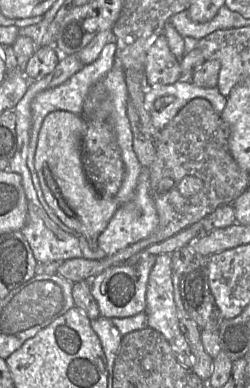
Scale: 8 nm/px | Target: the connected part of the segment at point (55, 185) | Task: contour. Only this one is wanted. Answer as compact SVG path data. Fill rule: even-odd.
M54 111L48 114L41 126L40 132L39 132L39 137L38 137L38 142L37 142L37 148L35 152L35 170L38 174L39 181L41 184L41 188L44 194L44 197L49 204L49 206L54 210L56 215L60 218L60 220L68 227L74 229L78 234L81 234L81 237L79 238L80 242L80 247L82 251L82 256L85 259L90 259L90 260L98 260L98 259L103 259L106 257L106 254L103 250L101 250L97 244L97 240L99 235L104 231L104 229L107 227L108 223L110 222L111 218L113 215L116 213L117 209L119 208L120 204L117 202L116 198L113 199L105 199L102 198L93 185L90 183L88 180L84 168L83 168L83 163L82 163L82 140L84 137L86 131L86 121L83 117L79 115L75 115L73 113L67 112L67 111Z

